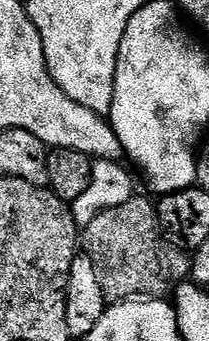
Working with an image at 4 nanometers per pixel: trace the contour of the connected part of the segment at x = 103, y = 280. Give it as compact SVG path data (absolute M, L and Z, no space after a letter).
M130 198L124 205L101 212L91 224L81 228L81 254L92 261L100 289L104 289L104 297L111 304L132 299L166 299L191 278L191 256L162 235L156 203L150 199Z

